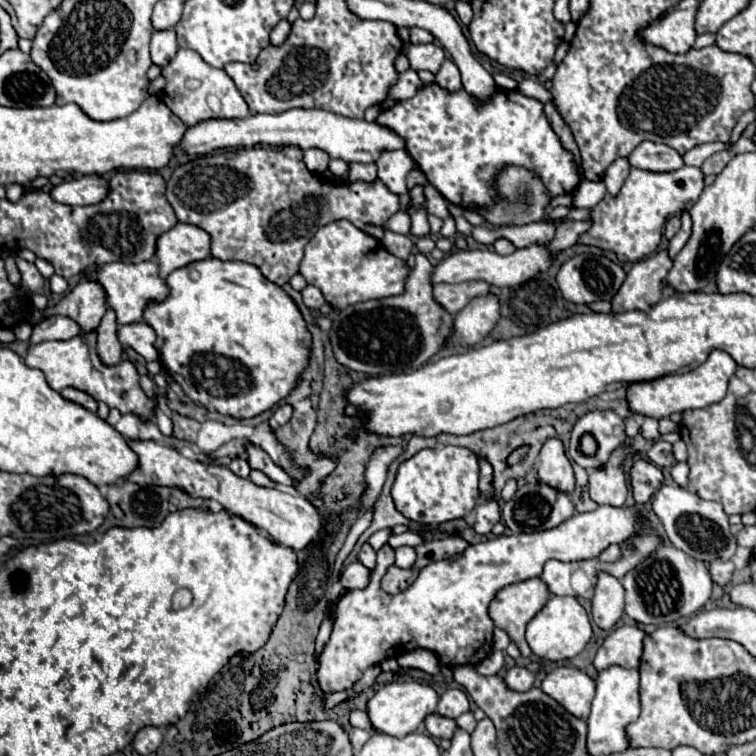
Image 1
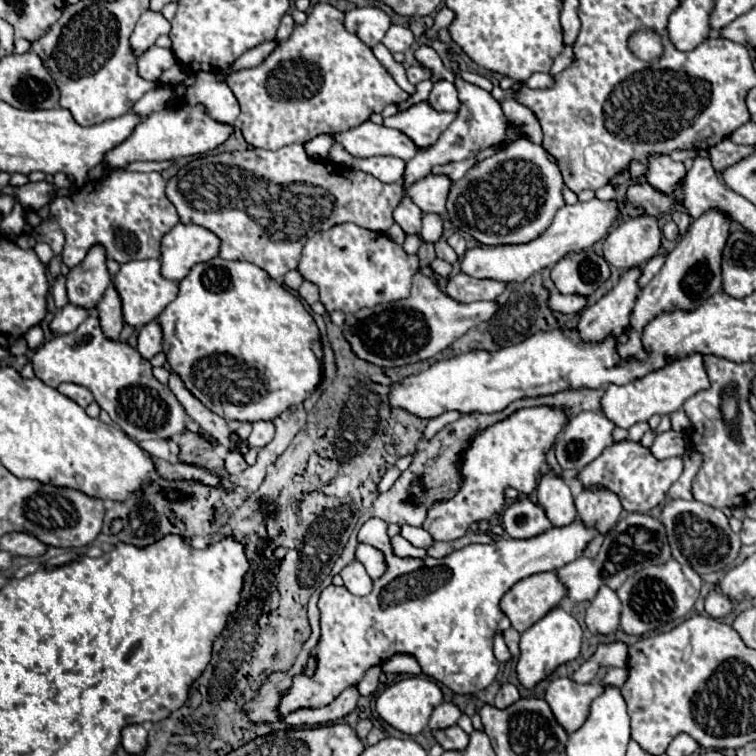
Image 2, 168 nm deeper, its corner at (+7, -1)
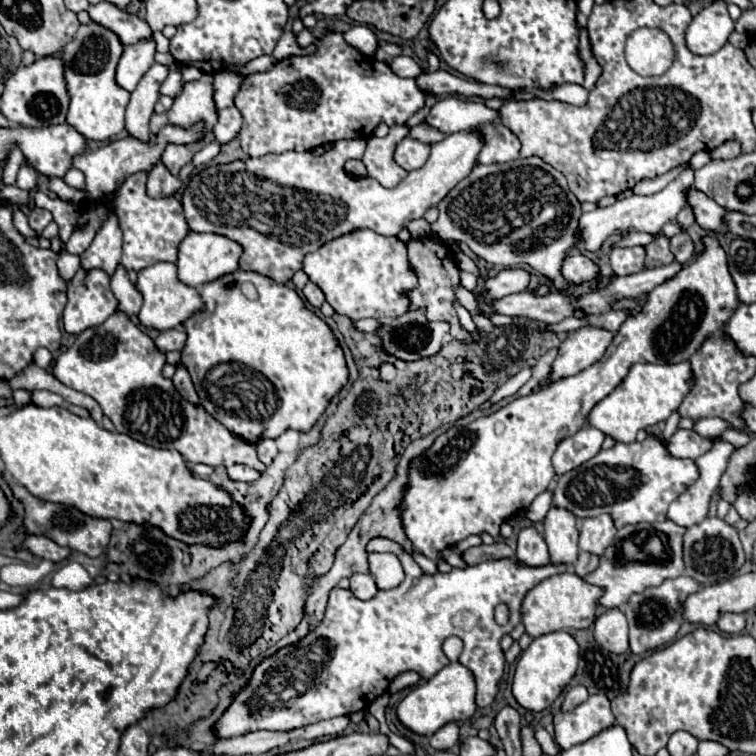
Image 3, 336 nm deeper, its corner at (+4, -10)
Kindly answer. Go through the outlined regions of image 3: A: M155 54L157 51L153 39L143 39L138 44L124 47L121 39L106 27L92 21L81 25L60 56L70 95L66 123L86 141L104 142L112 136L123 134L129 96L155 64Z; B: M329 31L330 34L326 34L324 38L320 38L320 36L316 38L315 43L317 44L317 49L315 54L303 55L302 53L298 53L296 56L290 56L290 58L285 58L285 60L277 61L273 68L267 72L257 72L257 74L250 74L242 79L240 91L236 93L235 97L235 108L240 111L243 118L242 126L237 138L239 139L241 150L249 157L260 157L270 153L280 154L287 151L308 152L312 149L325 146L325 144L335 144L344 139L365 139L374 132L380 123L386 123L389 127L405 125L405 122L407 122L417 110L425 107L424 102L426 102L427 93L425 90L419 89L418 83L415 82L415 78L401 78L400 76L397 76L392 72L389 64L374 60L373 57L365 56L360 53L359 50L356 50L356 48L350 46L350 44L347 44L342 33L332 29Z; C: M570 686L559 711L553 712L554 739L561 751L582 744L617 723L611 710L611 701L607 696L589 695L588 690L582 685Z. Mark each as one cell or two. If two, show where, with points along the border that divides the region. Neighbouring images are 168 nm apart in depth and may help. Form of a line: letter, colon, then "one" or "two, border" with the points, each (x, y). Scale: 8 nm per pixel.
A: two, border (125, 47), (117, 60), (114, 79), (123, 89), (130, 93)
B: one
C: two, border (589, 695), (583, 702), (571, 710), (559, 711)

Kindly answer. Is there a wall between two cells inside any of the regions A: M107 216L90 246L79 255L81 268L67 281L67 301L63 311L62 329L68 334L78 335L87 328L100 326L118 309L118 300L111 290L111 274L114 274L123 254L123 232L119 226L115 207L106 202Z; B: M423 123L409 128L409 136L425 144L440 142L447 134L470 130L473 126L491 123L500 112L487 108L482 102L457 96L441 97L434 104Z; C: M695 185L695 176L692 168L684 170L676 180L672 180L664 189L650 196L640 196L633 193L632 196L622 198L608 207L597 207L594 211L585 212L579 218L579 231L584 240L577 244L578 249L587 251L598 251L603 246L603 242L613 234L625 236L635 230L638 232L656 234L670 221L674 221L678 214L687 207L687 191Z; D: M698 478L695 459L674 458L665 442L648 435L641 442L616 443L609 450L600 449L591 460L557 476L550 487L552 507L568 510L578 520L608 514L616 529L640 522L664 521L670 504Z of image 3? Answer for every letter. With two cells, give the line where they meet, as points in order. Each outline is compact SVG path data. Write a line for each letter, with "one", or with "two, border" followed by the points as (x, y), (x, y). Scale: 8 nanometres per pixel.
A: two, border (81, 267), (86, 269), (101, 267), (110, 275)
B: two, border (422, 123), (438, 129), (444, 135)
C: one
D: one

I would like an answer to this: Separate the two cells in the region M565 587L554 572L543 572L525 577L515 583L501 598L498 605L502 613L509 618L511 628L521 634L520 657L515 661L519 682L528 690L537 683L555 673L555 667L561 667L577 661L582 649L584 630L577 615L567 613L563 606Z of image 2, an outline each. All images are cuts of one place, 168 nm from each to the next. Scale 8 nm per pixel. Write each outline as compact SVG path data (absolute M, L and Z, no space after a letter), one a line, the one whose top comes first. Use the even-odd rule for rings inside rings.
M543 572L525 577L515 583L498 605L509 618L511 628L520 634L549 613L563 605L565 587L554 572Z
M557 606L549 613L546 613L534 625L527 628L520 638L520 657L515 661L516 675L518 675L519 682L528 690L534 688L537 683L545 680L550 674L555 673L555 667L561 667L577 661L580 656L580 649L582 649L582 642L584 630L580 624L577 615L567 613L565 606Z

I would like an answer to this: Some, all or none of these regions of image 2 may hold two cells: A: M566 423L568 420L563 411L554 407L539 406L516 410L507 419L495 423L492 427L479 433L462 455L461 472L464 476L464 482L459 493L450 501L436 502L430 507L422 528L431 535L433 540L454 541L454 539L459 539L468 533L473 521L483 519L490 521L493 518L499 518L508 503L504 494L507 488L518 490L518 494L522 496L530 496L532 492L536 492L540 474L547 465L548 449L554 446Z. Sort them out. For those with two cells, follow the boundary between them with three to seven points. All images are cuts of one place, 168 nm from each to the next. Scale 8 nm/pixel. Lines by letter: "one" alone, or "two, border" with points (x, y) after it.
A: one

